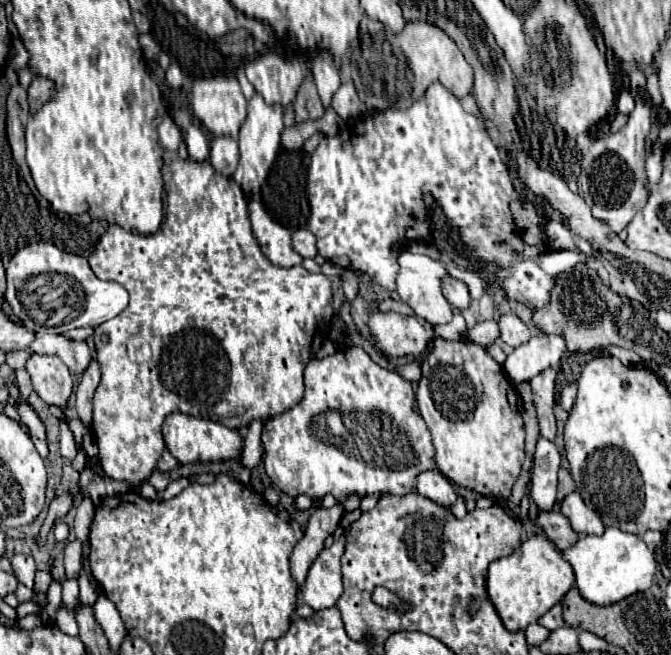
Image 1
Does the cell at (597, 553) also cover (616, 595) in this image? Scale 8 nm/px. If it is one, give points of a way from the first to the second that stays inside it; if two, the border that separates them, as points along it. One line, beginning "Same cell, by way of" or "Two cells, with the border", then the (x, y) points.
Same cell, by way of (600, 573)

